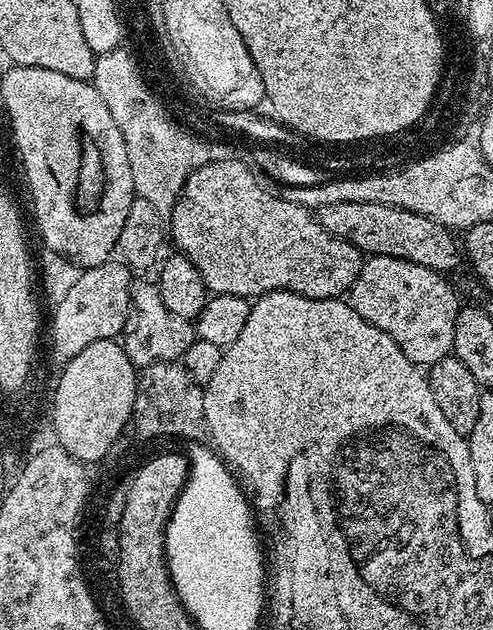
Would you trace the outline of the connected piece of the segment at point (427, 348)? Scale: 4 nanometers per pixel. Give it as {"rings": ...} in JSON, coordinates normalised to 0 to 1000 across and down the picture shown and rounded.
{"rings":[[[757,403],[732,421],[710,462],[710,484],[734,508],[759,514],[815,552],[819,563],[854,584],[917,562],[921,514],[937,475],[907,448],[903,437],[846,416],[799,406]]]}

